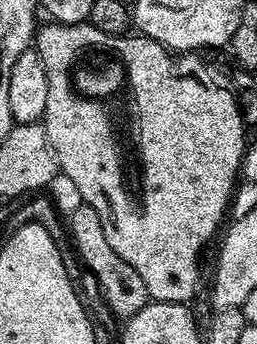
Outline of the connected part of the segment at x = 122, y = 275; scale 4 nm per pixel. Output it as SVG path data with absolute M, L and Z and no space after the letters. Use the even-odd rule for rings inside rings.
M79 202L77 206L78 208L70 215L70 223L68 219L69 238L72 243L74 239L74 247L78 250L83 265L94 274L94 279L102 290L102 299L106 302L107 309L119 321L131 319L136 313L140 313L140 309L144 309L148 301L144 281L140 281L140 273L136 273L136 269L132 269L132 265L128 265L128 261L124 261L124 257L120 257L120 253L116 253L112 245L108 245L108 237L104 237L104 225L100 221L100 213L96 213L96 209L92 209L87 203Z

